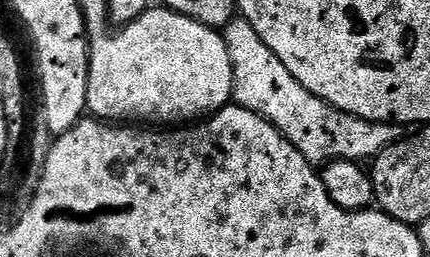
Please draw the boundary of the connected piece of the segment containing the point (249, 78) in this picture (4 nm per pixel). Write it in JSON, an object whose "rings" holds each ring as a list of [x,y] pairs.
{"rings":[[[234,18],[225,25],[223,35],[233,67],[232,103],[274,124],[309,164],[324,166],[333,160],[369,162],[384,148],[390,148],[402,139],[402,125],[392,122],[380,124],[352,116],[311,94],[311,90],[307,90],[307,86],[303,86],[299,78],[295,78],[279,58],[275,58],[275,50],[255,34],[255,26],[251,26],[251,22]]]}

